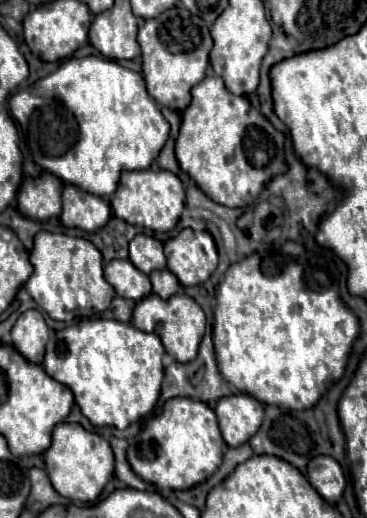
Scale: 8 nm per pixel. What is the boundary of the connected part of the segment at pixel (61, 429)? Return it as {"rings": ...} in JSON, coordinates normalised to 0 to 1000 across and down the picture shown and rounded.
{"rings":[[[158,817],[142,836],[142,863],[120,875],[125,913],[147,944],[196,967],[262,967],[283,936],[311,917],[311,878],[300,855],[267,836],[234,832],[218,817]]]}

